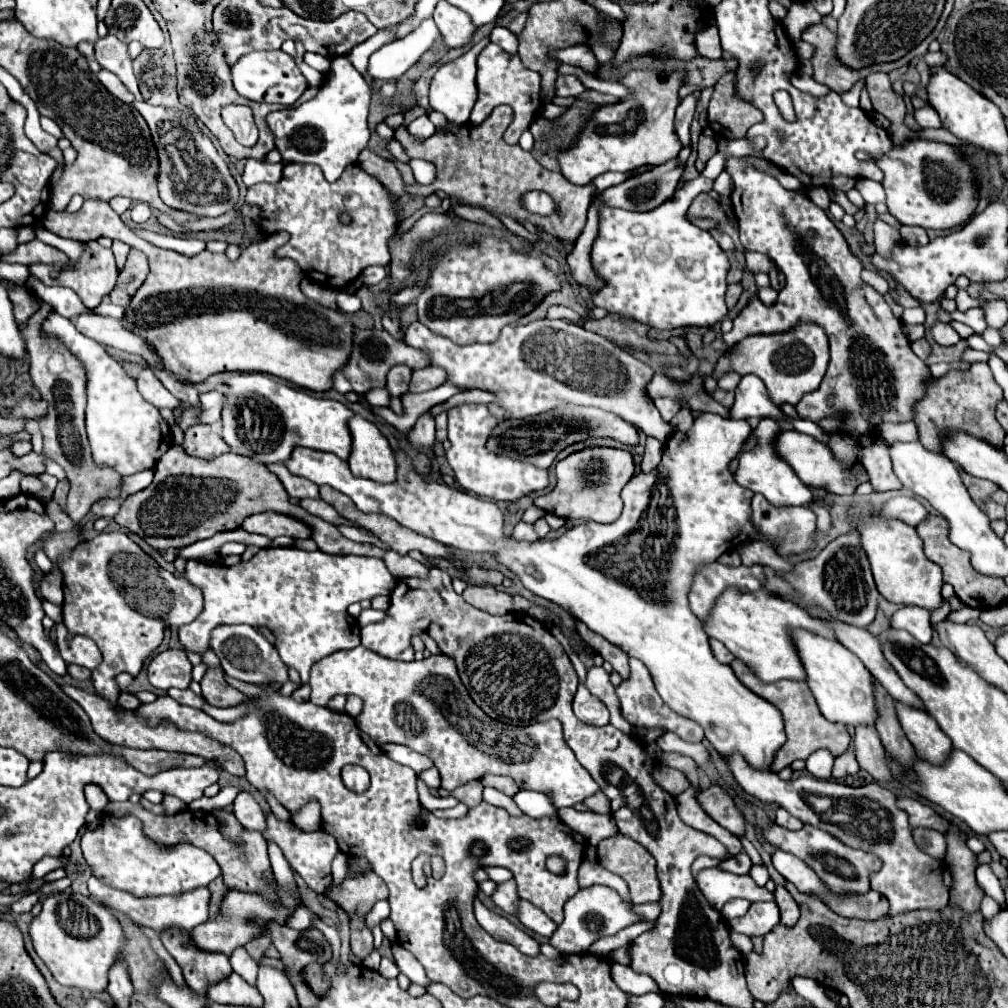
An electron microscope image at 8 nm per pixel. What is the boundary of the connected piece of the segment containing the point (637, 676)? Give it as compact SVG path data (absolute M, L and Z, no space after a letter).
M629 659L629 667L631 667L631 677L617 687L617 695L619 695L619 701L621 701L621 709L623 709L625 719L633 727L649 727L649 729L663 727L667 731L677 733L685 741L691 741L691 743L703 741L703 729L695 721L687 719L687 717L681 717L679 713L673 713L673 709L669 709L669 705L665 705L661 701L659 693L655 691L653 679L651 679L649 671L645 669L645 665L641 665L641 661L637 661L637 659Z

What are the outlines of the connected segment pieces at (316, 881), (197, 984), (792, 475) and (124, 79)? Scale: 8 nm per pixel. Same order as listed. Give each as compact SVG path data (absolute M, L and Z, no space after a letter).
M269 813L267 829L263 831L263 839L277 843L279 849L283 851L285 859L289 861L291 869L297 871L315 893L325 895L325 889L329 889L329 885L331 885L331 861L339 853L339 847L337 847L337 841L333 835L327 835L323 829L307 833L307 831L299 829L297 825L293 825L291 821L281 821L273 813Z
M171 927L161 931L159 937L165 949L183 969L185 983L199 995L205 995L207 985L217 983L229 975L231 971L229 957L223 953L209 953L209 951L197 949L189 933L185 933L183 929Z
M765 417L765 419L761 419L761 423L757 425L757 429L753 433L755 433L757 443L753 449L743 451L739 455L739 469L735 473L735 481L739 485L751 489L753 493L761 493L773 505L807 505L807 501L811 501L813 493L807 491L807 487L797 477L797 473L779 457L779 453L775 449L775 441L781 433L779 423L771 417Z
M111 35L97 39L95 59L103 69L115 73L121 79L121 83L135 95L137 101L143 101L139 87L137 87L137 79L133 75L133 61L129 59L127 45L123 41L119 41L117 37L111 37Z

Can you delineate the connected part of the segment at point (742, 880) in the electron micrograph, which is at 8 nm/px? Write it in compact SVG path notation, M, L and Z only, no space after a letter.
M713 867L697 873L695 879L701 893L717 909L721 909L731 899L747 899L751 903L773 901L773 895L765 887L759 887L749 875L735 875Z

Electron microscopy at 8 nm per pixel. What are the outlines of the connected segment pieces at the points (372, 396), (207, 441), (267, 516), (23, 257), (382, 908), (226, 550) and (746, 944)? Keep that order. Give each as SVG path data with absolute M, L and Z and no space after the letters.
M373 389L365 395L365 399L371 407L389 407L389 401L391 401L387 389Z
M193 425L185 431L185 439L181 443L185 453L201 459L215 459L229 451L229 445L211 429L211 425Z
M271 511L247 517L241 527L247 533L259 533L269 539L275 539L279 535L289 535L293 539L309 539L311 537L311 529L303 521L289 517L289 515L281 515L281 513L271 513Z
M35 239L31 243L17 245L17 249L11 253L11 263L21 263L21 265L51 263L53 265L53 263L69 263L69 257L63 251Z
M383 899L383 901L377 901L375 905L373 905L373 909L367 913L367 925L369 927L373 927L375 923L379 923L381 919L387 919L389 917L389 903L387 903L387 899Z
M225 543L221 549L217 549L217 553L221 555L221 557L227 557L227 555L243 555L243 551L245 551L245 543Z
M731 931L731 935L729 935L729 937L731 937L731 943L733 943L733 945L743 953L743 955L745 955L745 953L749 953L749 951L753 949L751 939L745 939L741 933L733 933L733 931Z

